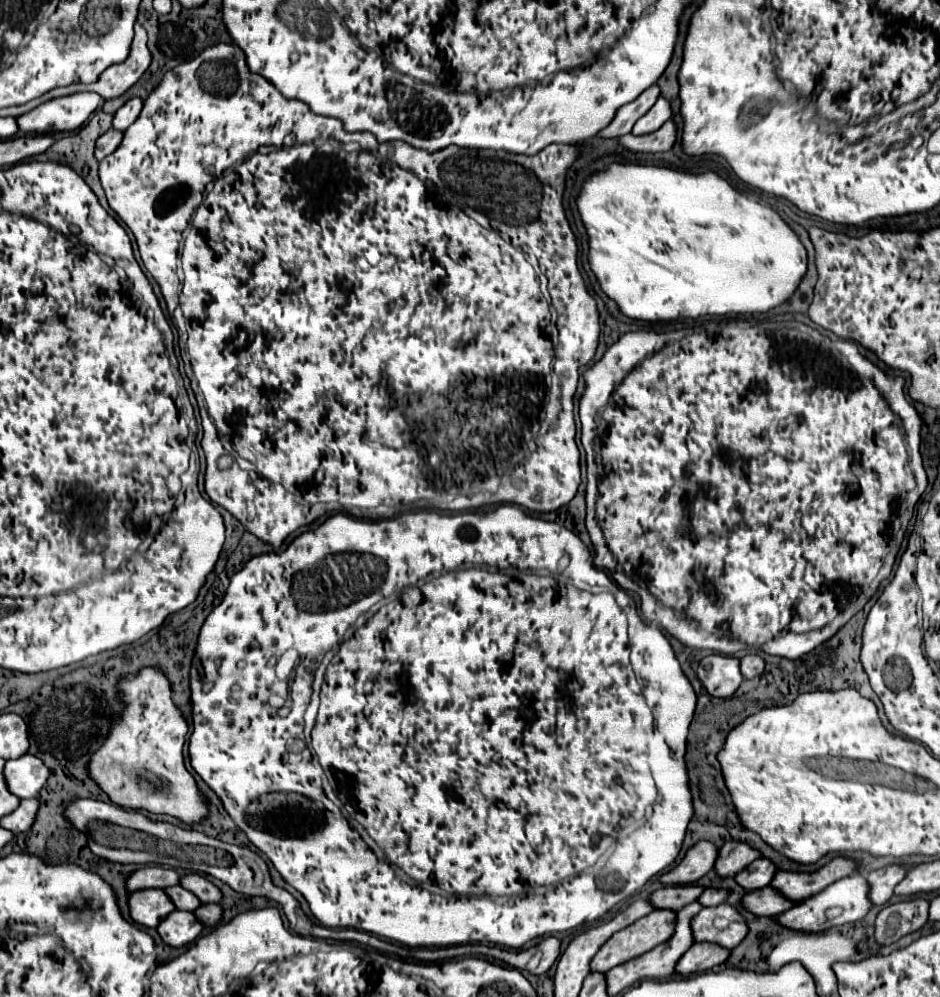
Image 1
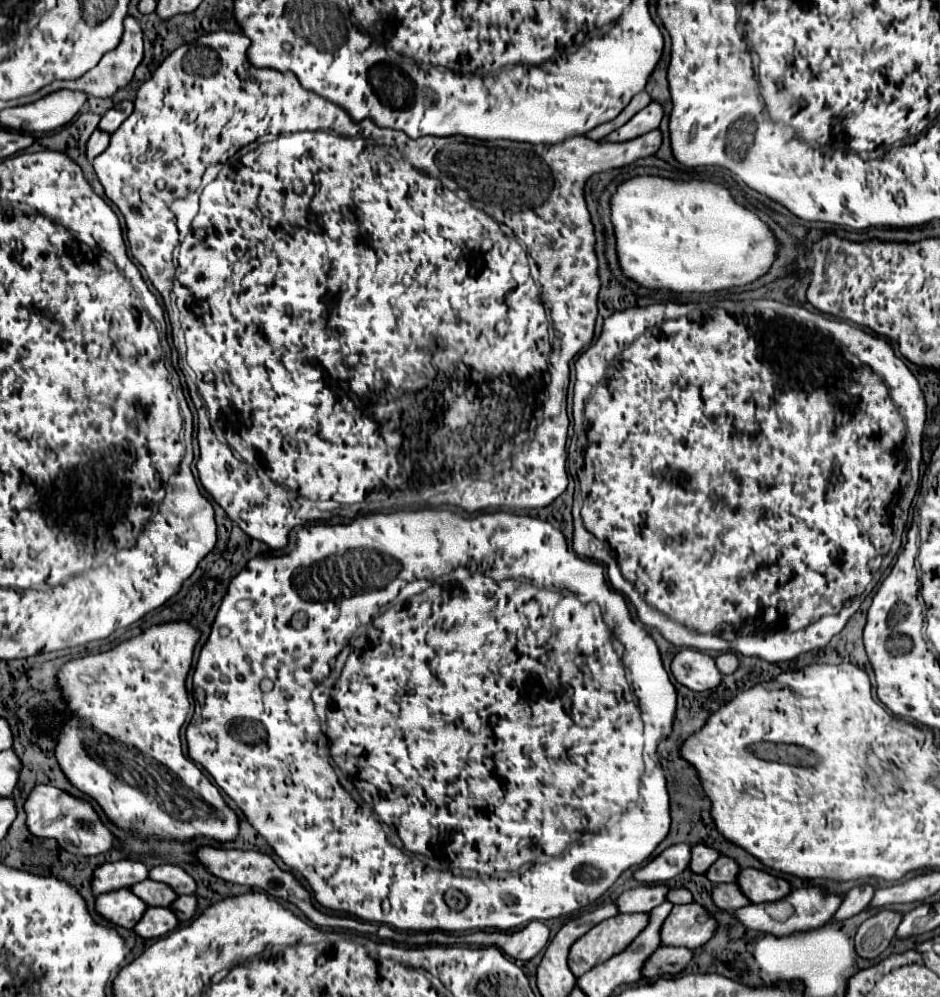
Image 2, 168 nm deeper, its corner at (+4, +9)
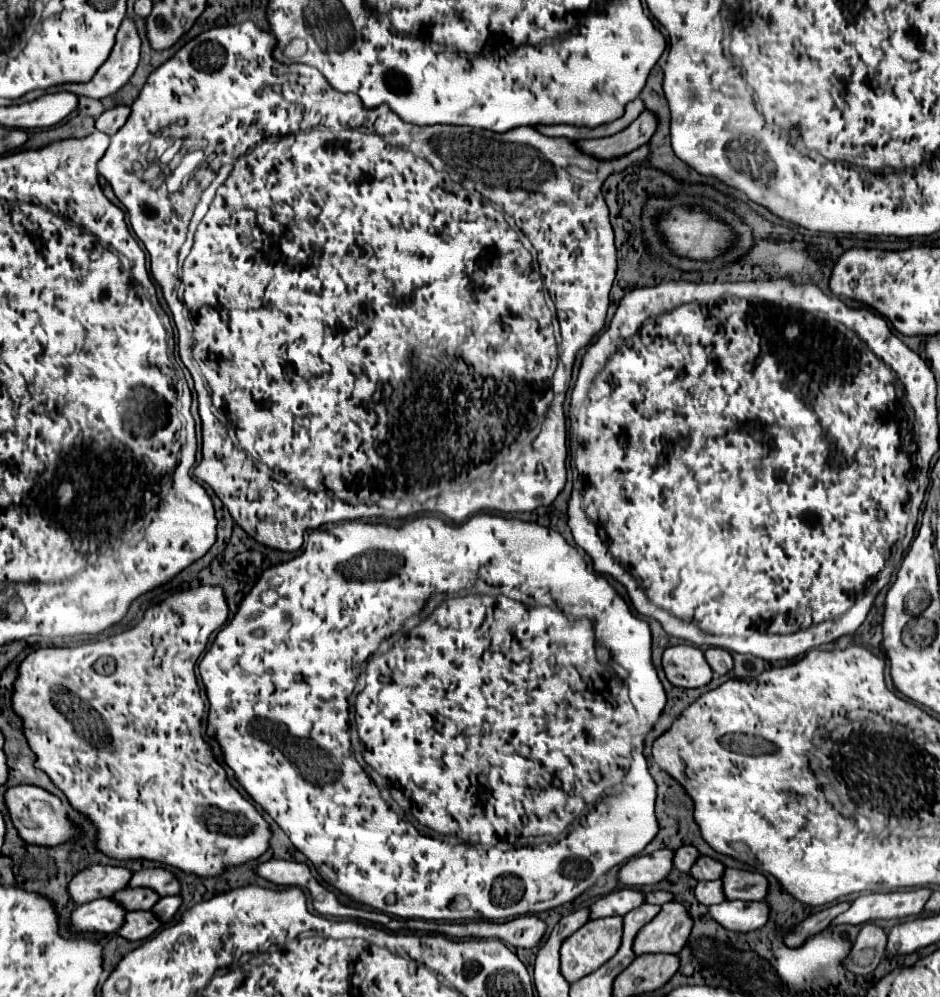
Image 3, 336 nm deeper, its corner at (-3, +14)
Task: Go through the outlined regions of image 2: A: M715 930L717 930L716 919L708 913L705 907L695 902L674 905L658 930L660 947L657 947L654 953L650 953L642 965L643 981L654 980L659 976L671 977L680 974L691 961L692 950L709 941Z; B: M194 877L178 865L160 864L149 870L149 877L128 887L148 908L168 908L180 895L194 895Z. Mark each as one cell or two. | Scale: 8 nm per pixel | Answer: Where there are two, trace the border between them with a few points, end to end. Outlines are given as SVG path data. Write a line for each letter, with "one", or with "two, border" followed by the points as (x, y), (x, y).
A: two, border (660, 946), (685, 947), (691, 950)
B: two, border (148, 879), (166, 884), (178, 895)

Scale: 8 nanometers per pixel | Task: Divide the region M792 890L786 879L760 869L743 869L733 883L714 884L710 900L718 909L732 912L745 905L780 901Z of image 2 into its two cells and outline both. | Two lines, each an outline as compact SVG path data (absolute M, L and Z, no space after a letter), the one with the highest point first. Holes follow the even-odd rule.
M755 868L740 870L734 883L750 904L780 901L792 890L791 884L786 879Z
M734 882L714 884L713 890L710 890L710 900L713 900L718 909L730 913L750 904L750 901L746 900Z

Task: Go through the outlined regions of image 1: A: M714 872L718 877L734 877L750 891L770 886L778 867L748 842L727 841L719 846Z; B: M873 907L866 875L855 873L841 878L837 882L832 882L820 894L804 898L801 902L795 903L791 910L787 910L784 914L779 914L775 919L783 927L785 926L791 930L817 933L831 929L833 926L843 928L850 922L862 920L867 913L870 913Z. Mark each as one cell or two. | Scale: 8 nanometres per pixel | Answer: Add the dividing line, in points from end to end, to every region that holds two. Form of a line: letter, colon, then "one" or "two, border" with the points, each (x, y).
A: two, border (763, 858), (760, 857), (751, 861), (739, 873), (733, 876)
B: one

